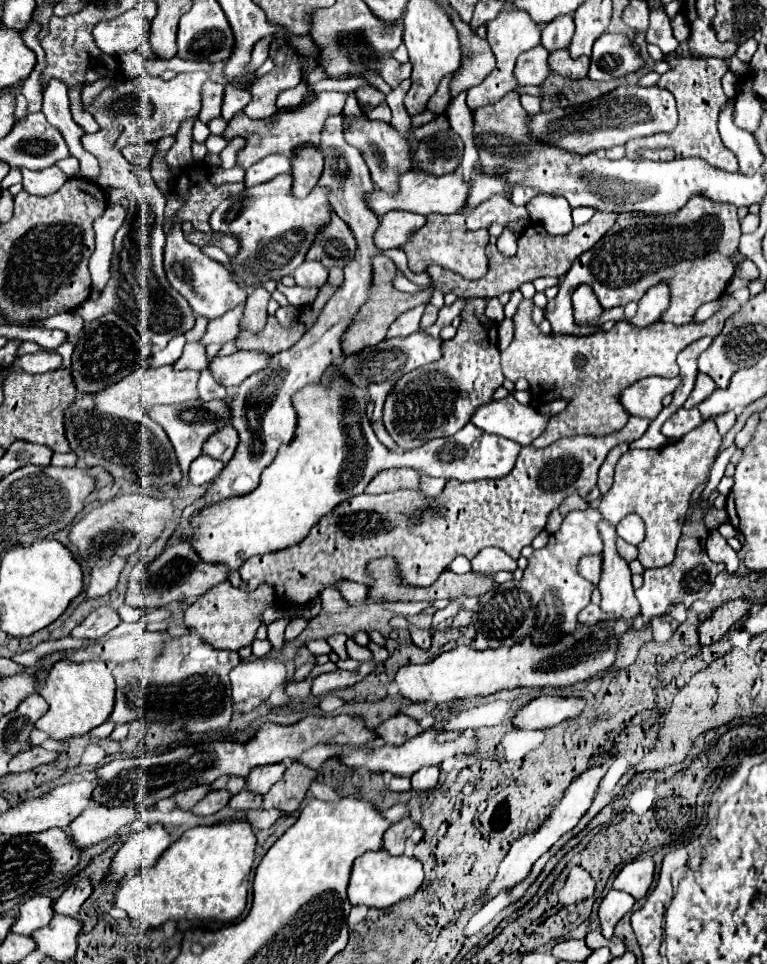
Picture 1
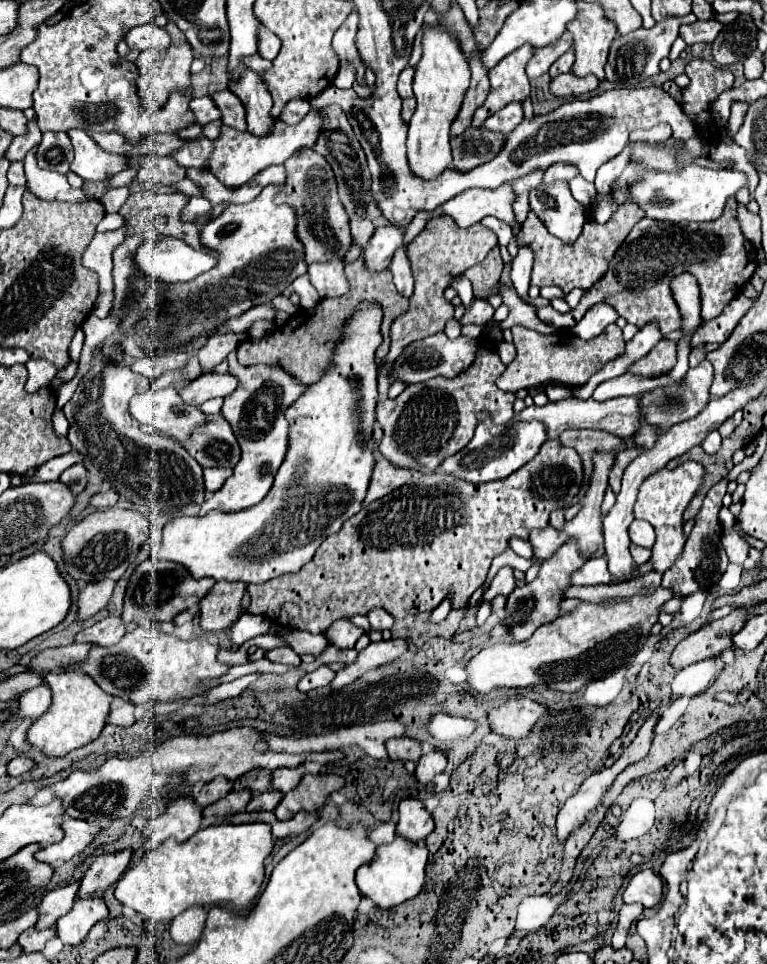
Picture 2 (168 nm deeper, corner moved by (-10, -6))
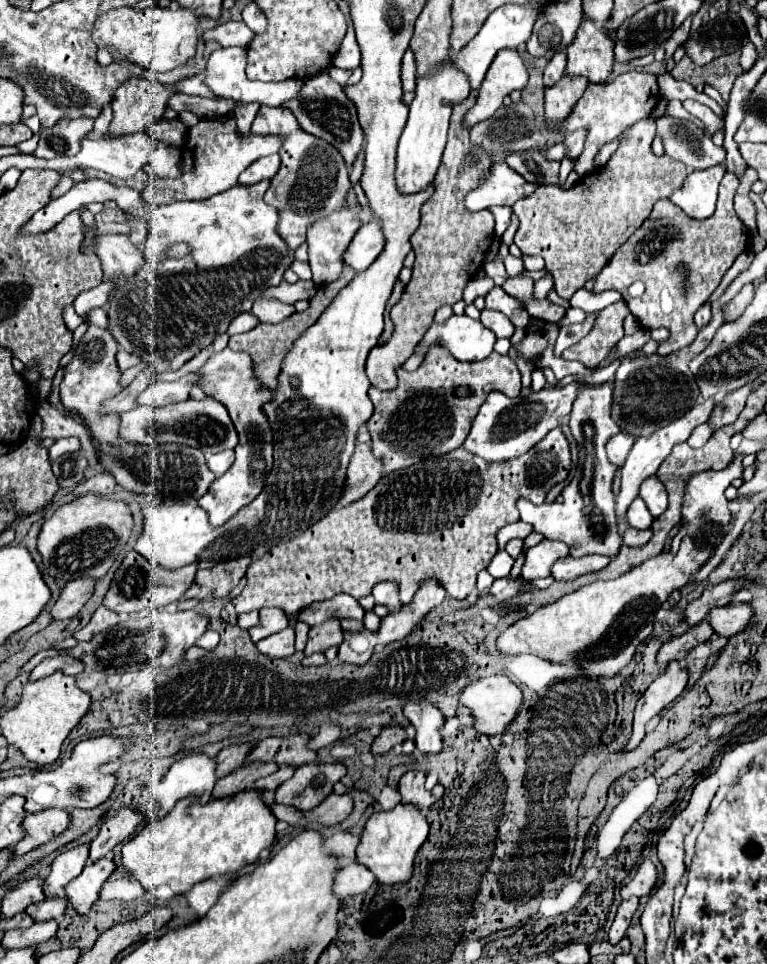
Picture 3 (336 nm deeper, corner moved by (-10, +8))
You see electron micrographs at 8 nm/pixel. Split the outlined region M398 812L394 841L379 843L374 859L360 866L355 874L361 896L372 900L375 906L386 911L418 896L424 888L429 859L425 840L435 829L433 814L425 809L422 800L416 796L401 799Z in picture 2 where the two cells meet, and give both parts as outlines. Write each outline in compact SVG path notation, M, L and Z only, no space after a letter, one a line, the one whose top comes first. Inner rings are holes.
M416 796L403 798L398 812L396 836L407 839L407 842L425 844L425 840L435 829L435 821L433 814L425 809L422 800Z
M396 836L391 843L379 843L374 859L356 870L358 890L361 896L372 900L375 906L388 911L421 893L425 886L428 859L429 852L425 844L407 842L400 836Z

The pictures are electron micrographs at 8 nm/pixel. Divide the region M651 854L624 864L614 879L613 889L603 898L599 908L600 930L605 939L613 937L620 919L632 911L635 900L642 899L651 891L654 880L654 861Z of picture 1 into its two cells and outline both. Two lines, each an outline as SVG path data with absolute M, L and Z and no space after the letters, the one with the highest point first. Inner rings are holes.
M642 854L630 863L624 864L613 881L613 888L628 893L635 900L647 896L654 880L655 863L652 858L651 854Z
M613 888L603 898L599 908L600 930L605 939L613 937L614 929L620 919L632 911L635 899L628 893L623 893Z

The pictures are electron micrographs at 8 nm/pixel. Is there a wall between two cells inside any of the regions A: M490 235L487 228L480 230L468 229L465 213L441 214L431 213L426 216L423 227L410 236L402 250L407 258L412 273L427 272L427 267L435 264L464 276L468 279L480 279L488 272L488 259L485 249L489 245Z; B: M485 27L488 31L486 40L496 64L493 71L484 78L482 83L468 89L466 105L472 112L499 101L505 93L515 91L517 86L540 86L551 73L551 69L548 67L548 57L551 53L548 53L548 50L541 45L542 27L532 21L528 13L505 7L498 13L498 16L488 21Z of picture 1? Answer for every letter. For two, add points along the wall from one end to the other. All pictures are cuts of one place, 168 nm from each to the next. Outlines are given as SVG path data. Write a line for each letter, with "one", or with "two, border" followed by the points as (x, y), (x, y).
A: one
B: two, border (540, 44), (525, 50), (515, 60), (513, 73), (517, 85)

